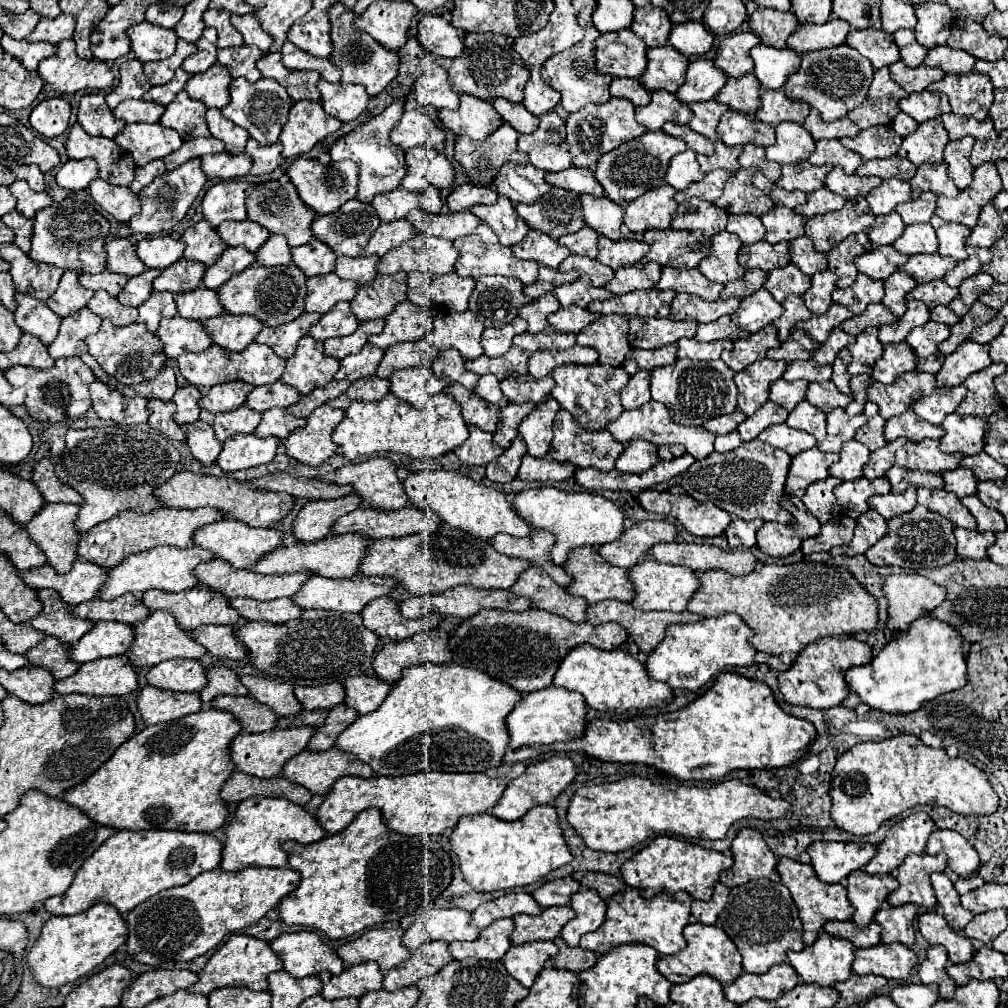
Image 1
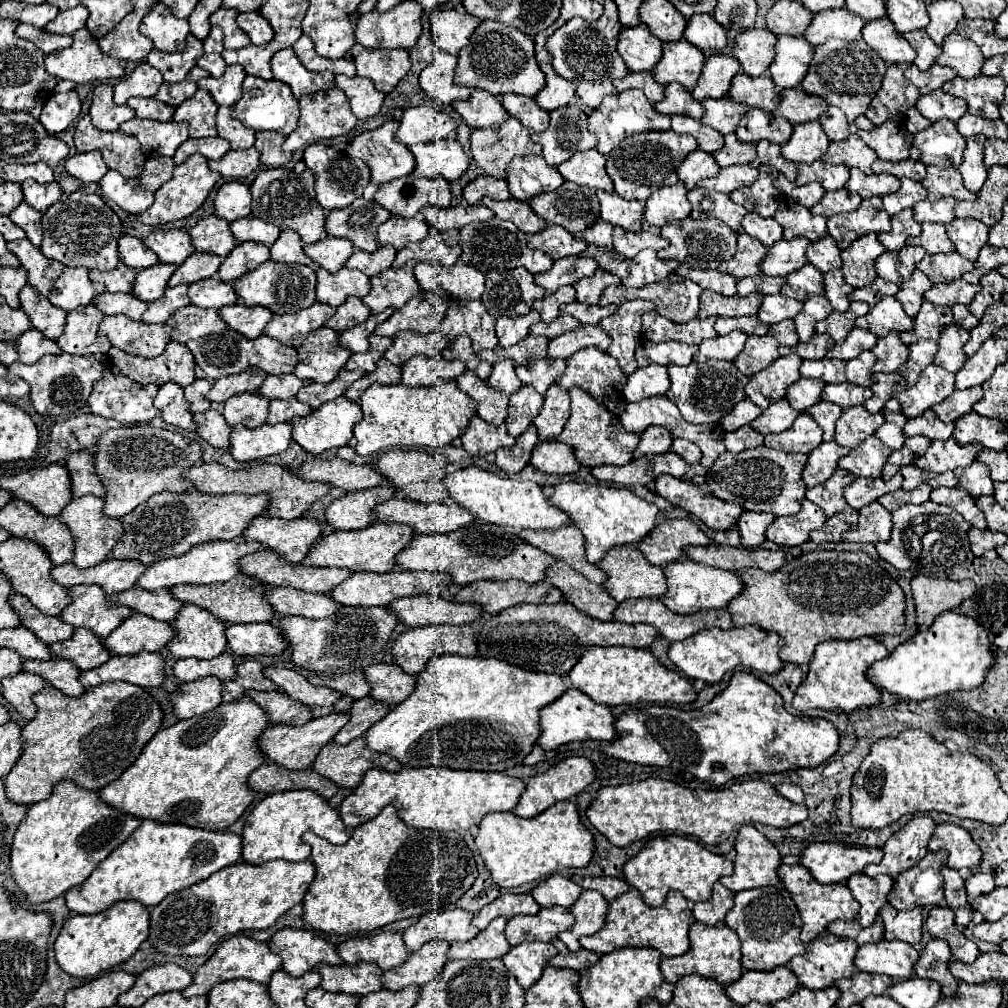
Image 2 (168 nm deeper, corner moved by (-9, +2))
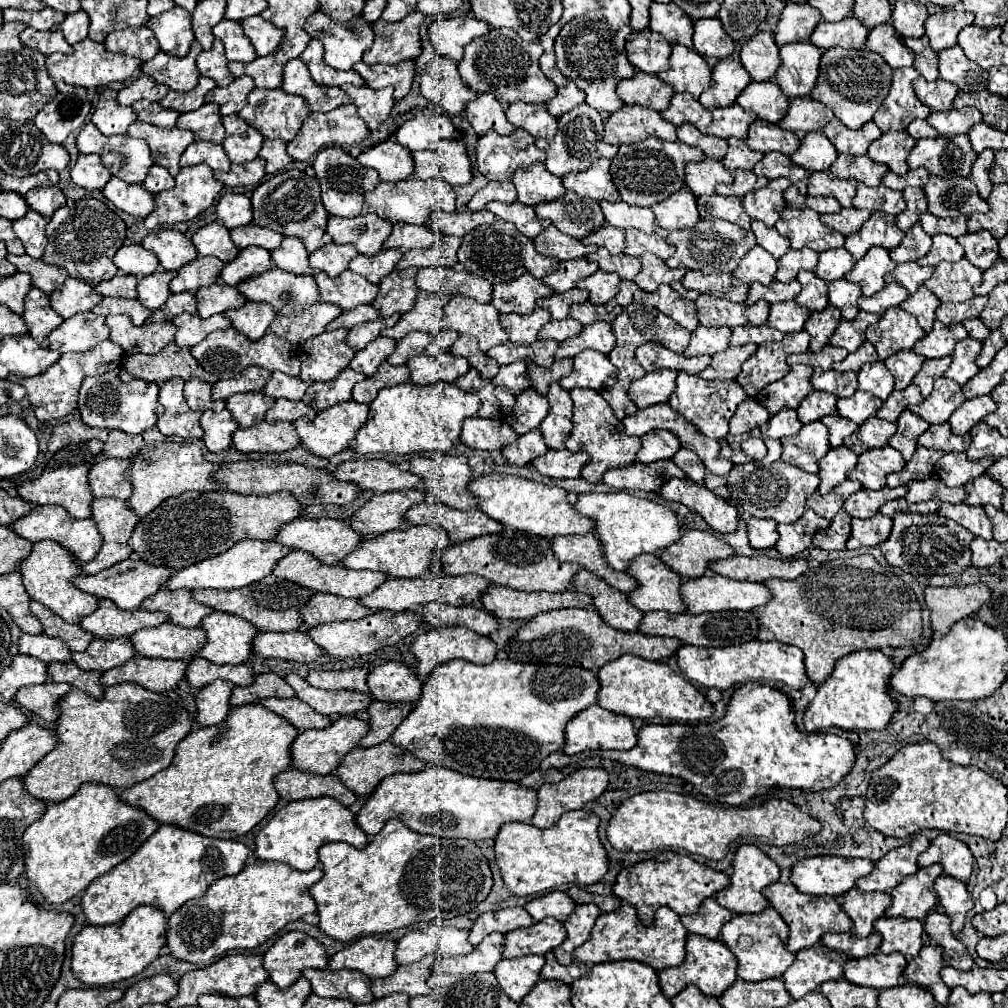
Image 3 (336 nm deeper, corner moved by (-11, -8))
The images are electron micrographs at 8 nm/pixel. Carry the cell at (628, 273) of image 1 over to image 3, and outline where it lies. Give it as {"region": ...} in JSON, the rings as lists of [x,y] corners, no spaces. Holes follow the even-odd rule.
{"region":[[[647,253],[641,255],[641,273],[635,277],[635,283],[641,291],[655,291],[663,283],[681,281],[687,273],[685,269],[669,269],[665,261],[661,261],[657,255]]]}

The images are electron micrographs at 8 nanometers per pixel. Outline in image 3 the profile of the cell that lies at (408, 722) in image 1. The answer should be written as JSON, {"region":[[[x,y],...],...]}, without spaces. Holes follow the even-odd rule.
{"region":[[[451,659],[439,665],[425,681],[417,707],[393,731],[393,745],[413,753],[427,767],[441,765],[471,777],[519,781],[539,767],[539,763],[563,747],[567,721],[597,701],[599,681],[595,671],[581,667],[527,665],[509,659],[495,659],[489,665],[473,665],[471,661]]]}

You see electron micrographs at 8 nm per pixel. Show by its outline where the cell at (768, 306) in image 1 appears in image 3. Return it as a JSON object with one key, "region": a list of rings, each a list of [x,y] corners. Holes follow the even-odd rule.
{"region":[[[783,301],[783,303],[773,303],[771,305],[767,325],[775,327],[783,333],[793,333],[793,331],[803,329],[807,317],[809,317],[807,307],[801,307],[795,301]]]}

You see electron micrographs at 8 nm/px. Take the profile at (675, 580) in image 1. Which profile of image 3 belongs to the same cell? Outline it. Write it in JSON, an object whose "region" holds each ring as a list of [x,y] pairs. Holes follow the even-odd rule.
{"region":[[[703,575],[697,579],[687,579],[681,583],[681,599],[685,603],[685,611],[691,615],[699,613],[717,613],[717,611],[729,611],[729,609],[743,609],[751,611],[753,607],[761,607],[761,603],[769,601],[769,591],[763,583],[751,583],[751,581],[737,581],[723,575]]]}

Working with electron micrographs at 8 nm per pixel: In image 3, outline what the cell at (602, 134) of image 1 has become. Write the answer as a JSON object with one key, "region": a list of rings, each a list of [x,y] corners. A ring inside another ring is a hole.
{"region":[[[625,105],[605,121],[605,143],[629,145],[649,137],[677,141],[675,125],[661,119],[657,111],[641,105]]]}

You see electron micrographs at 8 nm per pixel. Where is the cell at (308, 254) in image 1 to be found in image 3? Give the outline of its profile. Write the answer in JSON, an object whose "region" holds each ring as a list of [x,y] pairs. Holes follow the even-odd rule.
{"region":[[[327,243],[309,255],[309,265],[319,271],[325,271],[329,277],[335,277],[347,269],[349,261],[355,255],[357,255],[357,249],[353,245]]]}

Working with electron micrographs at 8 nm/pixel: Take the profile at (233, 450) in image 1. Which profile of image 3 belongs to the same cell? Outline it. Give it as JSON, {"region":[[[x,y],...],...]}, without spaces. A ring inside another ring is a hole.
{"region":[[[261,421],[249,429],[233,433],[233,447],[239,453],[285,453],[299,445],[299,435],[293,423],[269,425]]]}

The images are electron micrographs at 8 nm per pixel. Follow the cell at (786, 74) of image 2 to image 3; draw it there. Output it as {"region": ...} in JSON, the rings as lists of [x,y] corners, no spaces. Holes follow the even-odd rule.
{"region":[[[811,41],[787,43],[781,47],[781,67],[777,69],[777,85],[793,99],[809,95],[819,75],[821,51]]]}

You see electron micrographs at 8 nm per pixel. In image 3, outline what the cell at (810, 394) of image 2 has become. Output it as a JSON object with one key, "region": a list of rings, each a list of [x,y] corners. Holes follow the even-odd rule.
{"region":[[[813,391],[797,407],[799,421],[801,423],[811,423],[811,421],[817,421],[825,415],[833,415],[835,413],[835,403],[837,403],[837,397],[833,393]]]}

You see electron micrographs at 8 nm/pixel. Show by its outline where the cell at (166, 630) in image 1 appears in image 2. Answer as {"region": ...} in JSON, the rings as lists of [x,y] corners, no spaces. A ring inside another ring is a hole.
{"region":[[[185,605],[171,625],[177,629],[177,637],[167,649],[177,659],[213,659],[227,651],[227,623],[203,607]]]}

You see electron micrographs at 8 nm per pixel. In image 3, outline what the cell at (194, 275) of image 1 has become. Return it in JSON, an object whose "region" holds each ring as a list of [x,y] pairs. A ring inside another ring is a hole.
{"region":[[[197,257],[195,261],[183,265],[177,273],[177,277],[171,281],[171,293],[197,293],[197,289],[213,285],[219,279],[221,269],[225,263],[215,257]]]}

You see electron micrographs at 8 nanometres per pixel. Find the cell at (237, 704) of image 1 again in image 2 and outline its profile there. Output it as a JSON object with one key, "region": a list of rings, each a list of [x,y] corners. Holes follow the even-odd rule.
{"region":[[[249,691],[245,693],[247,697],[251,697],[255,703],[259,703],[271,723],[285,723],[285,725],[305,725],[307,721],[313,719],[311,707],[291,699],[287,693],[283,691]]]}

